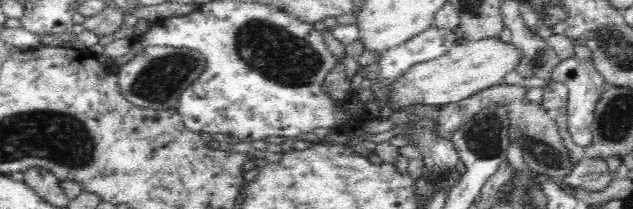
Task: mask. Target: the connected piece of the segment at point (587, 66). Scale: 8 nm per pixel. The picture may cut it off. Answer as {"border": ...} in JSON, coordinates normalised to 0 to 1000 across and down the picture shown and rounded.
{"border":[[[910,263],[885,287],[883,306],[867,344],[867,373],[896,411],[899,431],[899,469],[894,478],[899,632],[907,684],[915,708],[926,713],[937,670],[932,612],[938,579],[938,512],[951,459],[954,373],[945,349],[942,316],[935,301],[935,278],[915,282]]]}

